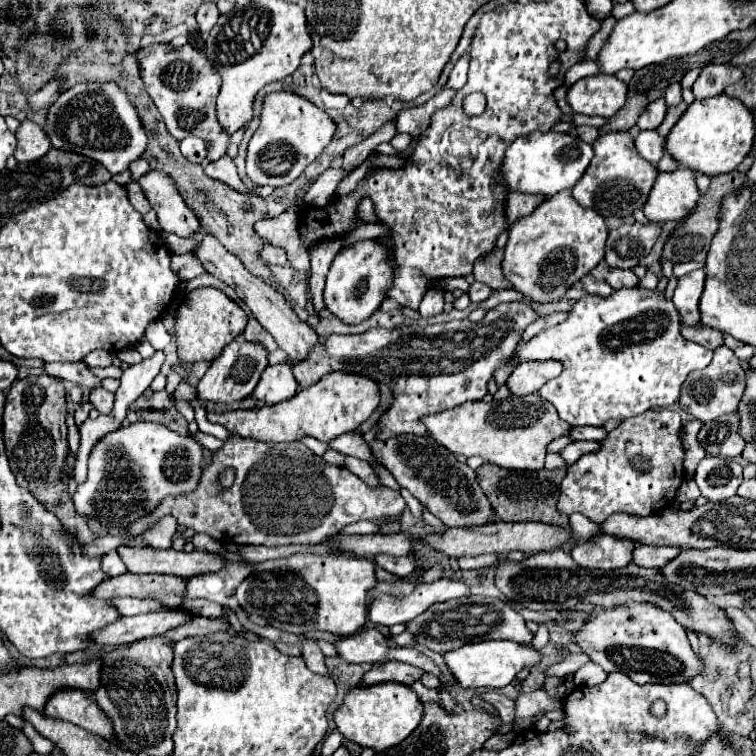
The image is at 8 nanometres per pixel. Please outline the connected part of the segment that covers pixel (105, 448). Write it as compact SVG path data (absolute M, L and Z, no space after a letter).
M138 422L130 426L122 426L108 436L104 436L90 452L88 462L88 478L82 486L78 486L74 494L76 512L86 516L94 516L102 526L110 530L122 530L130 522L144 518L150 514L164 496L168 494L186 494L196 490L202 472L202 448L192 436L178 436L162 424L154 422Z

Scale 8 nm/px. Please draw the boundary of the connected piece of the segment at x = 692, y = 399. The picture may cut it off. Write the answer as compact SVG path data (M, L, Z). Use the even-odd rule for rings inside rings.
M720 346L714 350L712 362L704 370L696 370L686 378L686 382L682 384L680 406L684 412L692 414L700 422L710 422L714 418L720 418L722 414L734 412L740 404L742 394L744 394L744 368L740 366L738 358L728 346Z

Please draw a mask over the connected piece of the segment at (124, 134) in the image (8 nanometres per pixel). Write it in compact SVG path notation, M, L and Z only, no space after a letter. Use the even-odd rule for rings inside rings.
M86 82L62 92L48 108L44 132L52 148L92 158L106 166L110 174L128 170L130 162L138 160L148 148L148 136L140 114L116 82Z

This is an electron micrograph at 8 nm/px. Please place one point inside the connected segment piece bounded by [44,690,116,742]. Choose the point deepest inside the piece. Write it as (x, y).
(78, 708)

